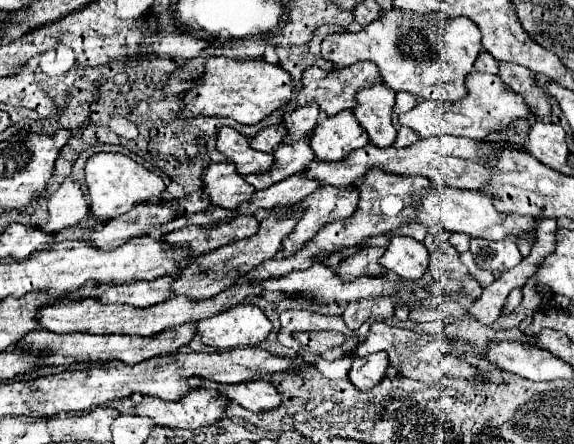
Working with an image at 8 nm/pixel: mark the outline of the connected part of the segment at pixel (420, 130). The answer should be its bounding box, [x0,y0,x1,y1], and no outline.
[400,73,532,141]

